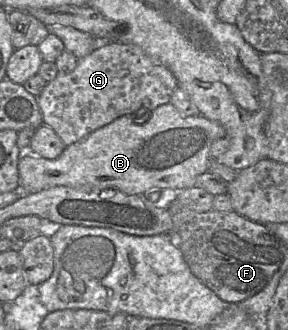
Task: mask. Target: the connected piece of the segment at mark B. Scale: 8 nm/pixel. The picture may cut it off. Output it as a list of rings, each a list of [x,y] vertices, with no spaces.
[[[170,102],[154,109],[150,116],[142,113],[144,112],[138,111],[115,119],[67,146],[57,159],[49,160],[24,151],[18,162],[19,189],[22,193],[36,193],[55,186],[67,186],[81,189],[114,189],[127,195],[144,195],[152,190],[181,191],[194,187],[197,177],[208,171],[212,142],[226,136],[223,126],[202,115],[182,116]]]

